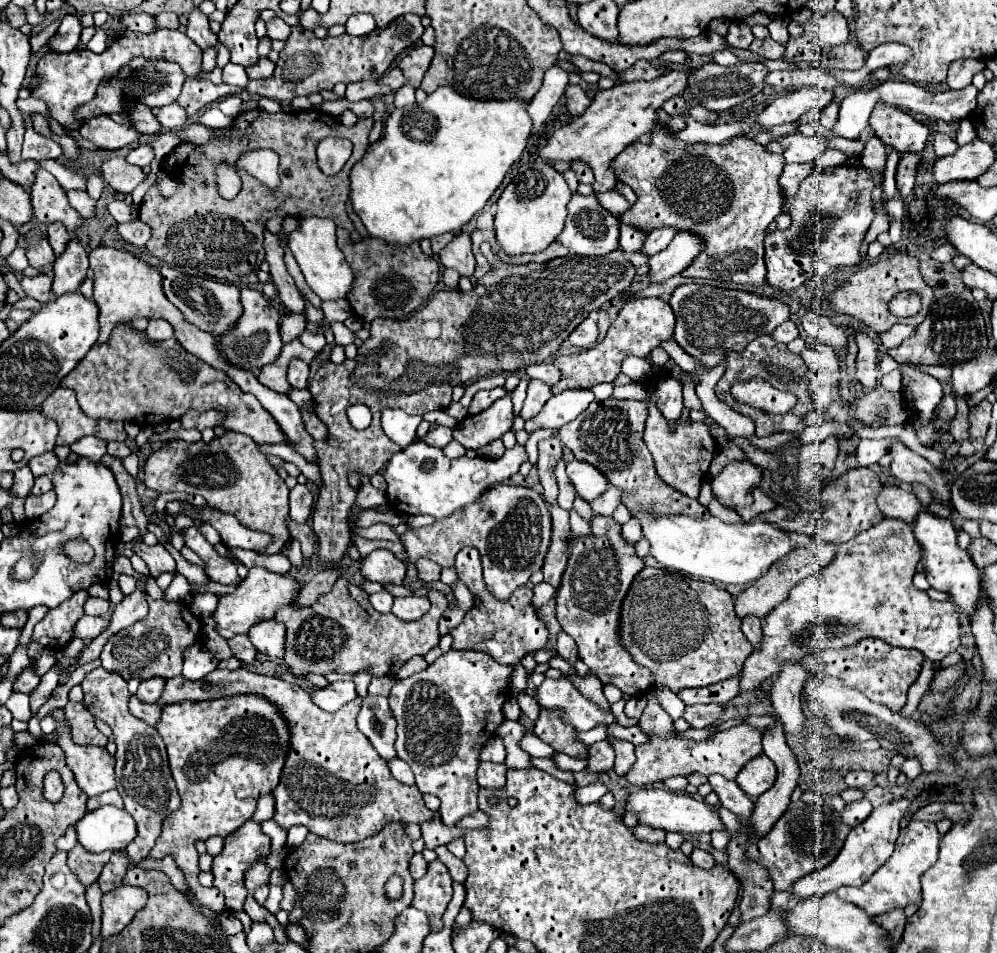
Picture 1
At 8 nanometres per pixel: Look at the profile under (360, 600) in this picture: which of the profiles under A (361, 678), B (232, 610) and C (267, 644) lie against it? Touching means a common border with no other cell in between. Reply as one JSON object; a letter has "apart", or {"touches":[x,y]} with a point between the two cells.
{"A":{"touches":[365,669]},"B":{"touches":[282,606]},"C":{"touches":[285,634]}}

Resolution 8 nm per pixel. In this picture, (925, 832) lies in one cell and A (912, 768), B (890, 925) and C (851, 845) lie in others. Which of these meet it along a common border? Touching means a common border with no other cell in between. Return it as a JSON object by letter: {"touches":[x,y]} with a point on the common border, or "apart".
{"A":"apart","B":{"touches":[888,910]},"C":{"touches":[876,870]}}

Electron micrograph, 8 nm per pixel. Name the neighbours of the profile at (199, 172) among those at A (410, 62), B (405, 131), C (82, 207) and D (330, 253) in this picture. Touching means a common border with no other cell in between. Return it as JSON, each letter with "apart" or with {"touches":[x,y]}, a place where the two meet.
{"A":"apart","B":{"touches":[351,169]},"C":"apart","D":{"touches":[321,217]}}

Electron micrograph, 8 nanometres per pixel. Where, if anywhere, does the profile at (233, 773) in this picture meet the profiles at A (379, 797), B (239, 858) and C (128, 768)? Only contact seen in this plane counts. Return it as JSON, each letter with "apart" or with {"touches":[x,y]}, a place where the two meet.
{"A":{"touches":[256,695]},"B":{"touches":[223,896]},"C":{"touches":[175,786]}}

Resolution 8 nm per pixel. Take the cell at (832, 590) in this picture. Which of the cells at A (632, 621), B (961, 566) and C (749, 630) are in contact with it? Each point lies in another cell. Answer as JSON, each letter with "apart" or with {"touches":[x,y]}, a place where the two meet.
{"A":{"touches":[743,662]},"B":{"touches":[918,541]},"C":{"touches":[760,636]}}

